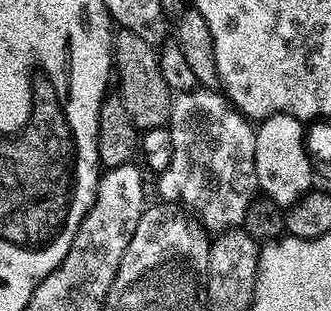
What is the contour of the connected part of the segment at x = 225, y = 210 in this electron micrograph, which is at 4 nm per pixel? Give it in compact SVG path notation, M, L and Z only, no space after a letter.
M195 89L179 91L171 98L168 126L172 133L172 161L157 176L157 198L166 204L181 205L207 232L242 227L248 207L260 191L251 120L241 115L225 94Z

